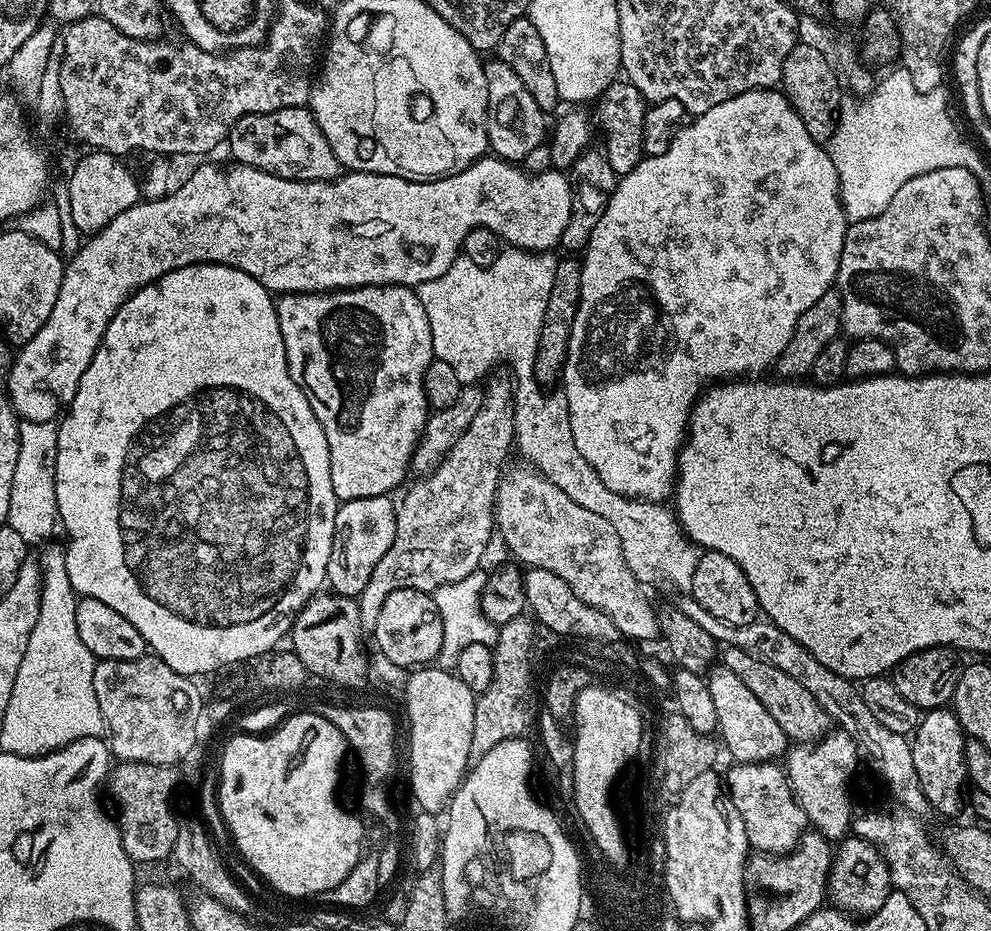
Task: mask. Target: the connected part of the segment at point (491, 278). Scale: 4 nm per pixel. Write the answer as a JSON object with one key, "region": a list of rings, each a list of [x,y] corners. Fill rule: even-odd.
{"region":[[[509,247],[501,251],[489,268],[457,258],[442,278],[419,285],[418,295],[430,322],[433,357],[449,364],[464,386],[483,381],[499,360],[509,364],[514,377],[514,444],[518,452],[520,448],[528,459],[525,461],[554,482],[562,494],[574,498],[578,506],[602,514],[602,518],[618,530],[626,562],[637,577],[648,581],[655,576],[665,576],[676,584],[680,576],[691,578],[694,574],[694,566],[698,566],[701,558],[697,545],[684,535],[680,521],[669,509],[668,512],[664,509],[663,503],[620,496],[607,488],[574,444],[568,404],[563,395],[547,396],[536,378],[538,342],[542,338],[546,302],[550,302],[550,290],[554,286],[557,259],[555,251],[533,254]]]}

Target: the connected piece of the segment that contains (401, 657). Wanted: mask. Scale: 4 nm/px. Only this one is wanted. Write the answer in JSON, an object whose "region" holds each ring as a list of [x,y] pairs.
{"region":[[[403,588],[394,590],[394,594],[382,602],[374,639],[380,647],[379,655],[390,658],[392,664],[405,670],[431,665],[440,655],[443,637],[442,618],[438,614],[435,599],[429,593],[417,588]]]}

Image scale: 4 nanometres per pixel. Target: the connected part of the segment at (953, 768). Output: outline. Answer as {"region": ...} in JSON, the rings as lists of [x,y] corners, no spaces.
{"region":[[[951,707],[929,708],[920,717],[910,736],[914,771],[918,774],[924,803],[944,816],[956,816],[966,808],[966,769],[964,767],[965,734]]]}

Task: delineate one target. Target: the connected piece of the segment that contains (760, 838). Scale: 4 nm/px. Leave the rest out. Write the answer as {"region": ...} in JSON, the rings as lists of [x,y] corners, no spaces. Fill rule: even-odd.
{"region":[[[772,762],[766,764],[733,763],[732,769],[728,772],[728,780],[726,776],[728,797],[734,802],[734,806],[738,806],[738,814],[742,814],[742,826],[746,826],[746,838],[756,852],[775,852],[777,854],[791,852],[800,843],[801,836],[809,827],[802,806],[796,801],[791,788],[788,786],[785,769],[776,766],[778,765]]]}

